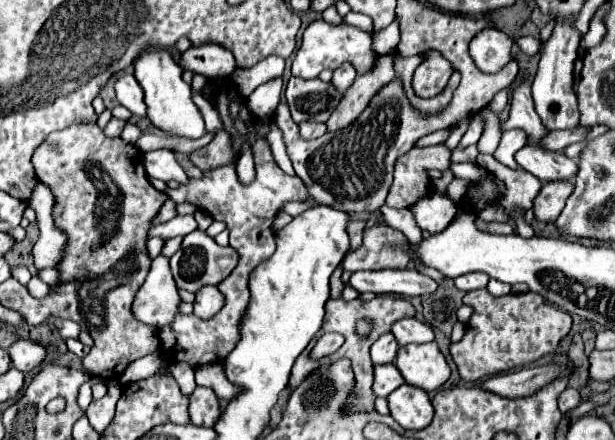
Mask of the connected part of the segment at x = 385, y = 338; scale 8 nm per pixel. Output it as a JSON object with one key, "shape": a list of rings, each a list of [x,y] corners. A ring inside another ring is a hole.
{"shape":[[[388,332],[388,334],[382,334],[370,348],[370,356],[372,356],[372,362],[374,364],[388,364],[388,362],[394,362],[394,356],[398,352],[398,342],[396,338]]]}

